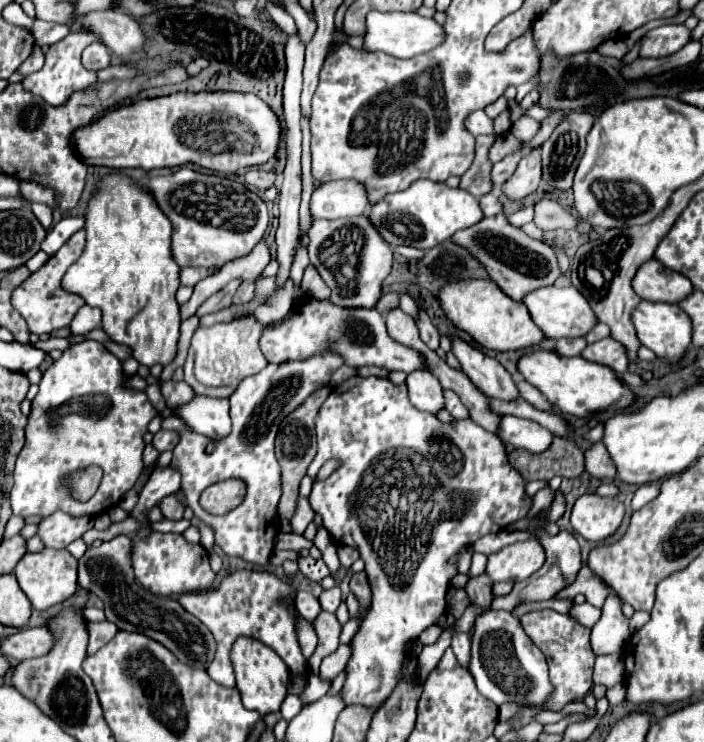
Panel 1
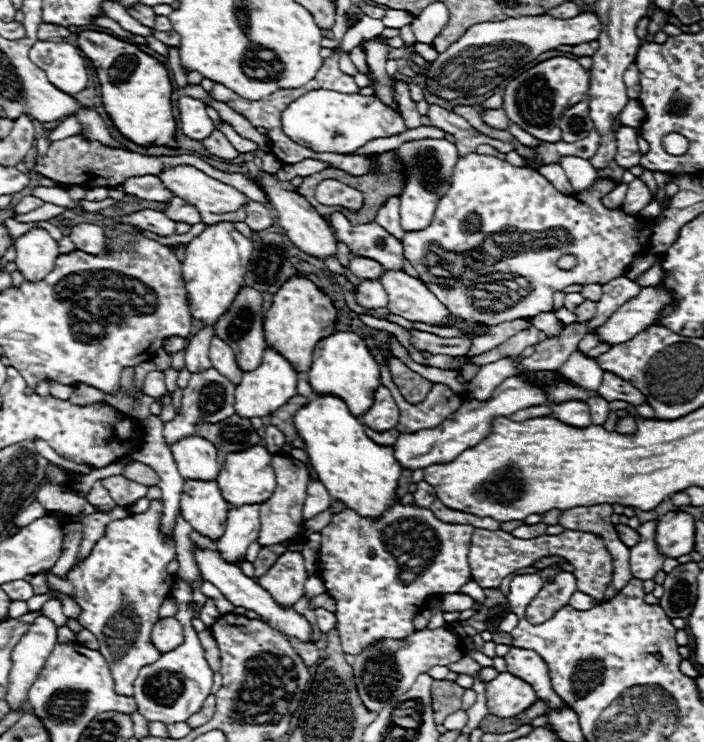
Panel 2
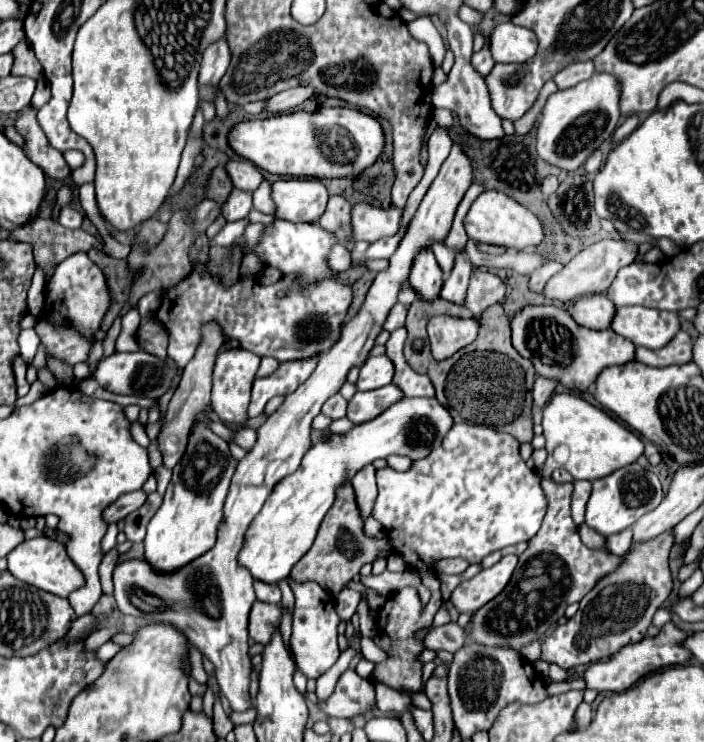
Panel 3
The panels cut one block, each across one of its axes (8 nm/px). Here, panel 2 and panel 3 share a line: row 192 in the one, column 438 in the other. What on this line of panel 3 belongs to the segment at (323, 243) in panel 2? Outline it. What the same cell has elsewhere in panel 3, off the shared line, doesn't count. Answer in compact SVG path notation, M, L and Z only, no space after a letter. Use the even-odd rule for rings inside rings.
M422 250L410 272L410 288L424 302L434 302L440 296L440 286L444 284L442 270L432 254L432 250Z

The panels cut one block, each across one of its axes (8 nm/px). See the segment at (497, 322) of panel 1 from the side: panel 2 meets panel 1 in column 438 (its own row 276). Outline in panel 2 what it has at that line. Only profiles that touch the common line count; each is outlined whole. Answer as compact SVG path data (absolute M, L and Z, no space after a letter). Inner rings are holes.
M292 276L282 284L264 316L266 344L278 348L280 354L284 354L300 372L308 372L318 340L332 332L336 332L336 306L312 280L302 276Z

